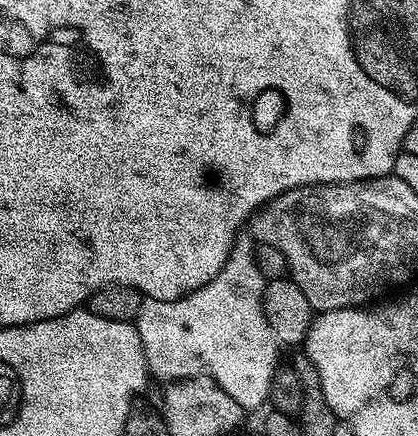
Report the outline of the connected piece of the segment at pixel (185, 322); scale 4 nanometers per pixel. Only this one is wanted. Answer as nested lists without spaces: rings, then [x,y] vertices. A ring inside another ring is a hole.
[[[243,231],[235,237],[220,275],[216,275],[216,279],[212,279],[204,288],[178,301],[143,300],[136,324],[149,376],[159,377],[165,383],[182,383],[195,375],[205,374],[246,411],[258,409],[262,404],[265,406],[274,370],[279,364],[280,350],[280,342],[275,339],[272,327],[268,327],[268,319],[262,310],[262,292],[267,284],[258,266],[256,242],[249,232]]]

